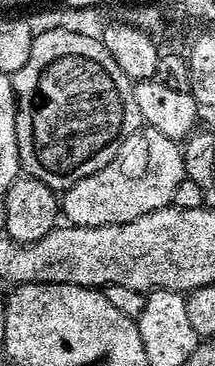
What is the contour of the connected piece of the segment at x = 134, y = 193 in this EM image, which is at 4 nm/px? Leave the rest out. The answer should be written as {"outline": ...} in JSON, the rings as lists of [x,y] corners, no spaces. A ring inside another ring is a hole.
{"outline":[[[138,126],[128,136],[117,145],[108,166],[96,170],[96,174],[88,174],[88,178],[80,178],[80,182],[61,193],[60,212],[67,225],[95,228],[132,222],[132,218],[165,208],[173,201],[176,186],[185,177],[179,141],[164,138],[160,130],[145,126]]]}

